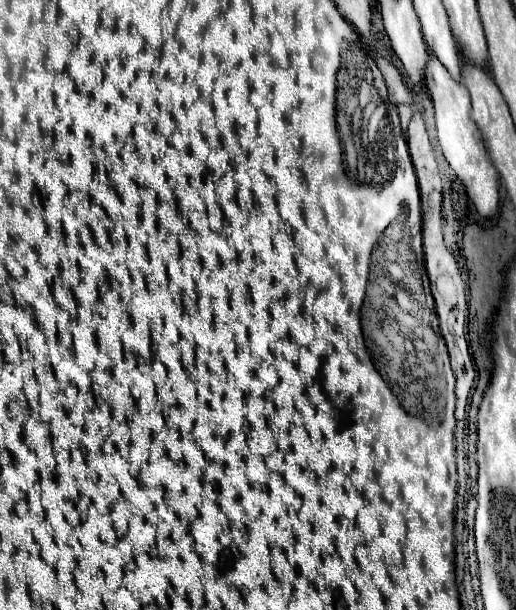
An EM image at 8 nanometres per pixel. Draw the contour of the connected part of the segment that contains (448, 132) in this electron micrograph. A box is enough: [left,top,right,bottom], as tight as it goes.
[429,54,499,218]

